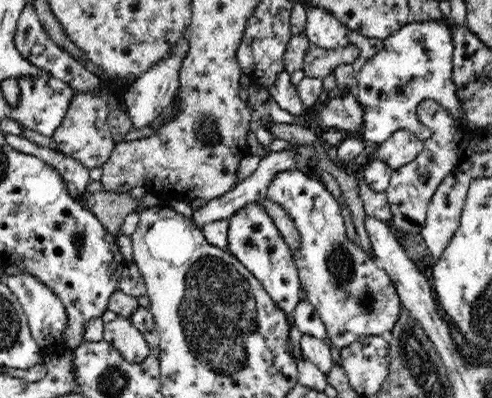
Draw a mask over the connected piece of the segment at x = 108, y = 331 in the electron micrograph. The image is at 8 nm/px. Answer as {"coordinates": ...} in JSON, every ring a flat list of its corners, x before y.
{"coordinates":[[122,316,103,324,103,340,114,345,126,360,136,365,141,365,150,354,150,345,144,335]]}

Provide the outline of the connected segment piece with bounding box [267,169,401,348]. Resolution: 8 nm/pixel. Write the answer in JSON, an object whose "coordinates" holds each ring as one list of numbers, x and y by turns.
{"coordinates":[[284,169,273,174,267,188,267,197,286,208,300,229,302,246,298,256,294,256,299,269,300,286,307,290,308,302,318,309,332,343,336,347,346,348,362,336,387,336,394,328,399,315,401,300,397,288,377,261,370,259,362,248,356,247,348,239,340,203,334,199,325,185,310,179,304,169]]}

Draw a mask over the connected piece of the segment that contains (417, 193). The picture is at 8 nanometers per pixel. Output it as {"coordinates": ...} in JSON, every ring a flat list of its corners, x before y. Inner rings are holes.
{"coordinates":[[422,100,416,108,416,113,420,123,430,130,430,138,424,141,424,150,414,160,398,168,396,172,392,171,385,194,391,208,390,226,399,237,421,234,430,197,457,164,459,155,469,141,465,131,457,125,457,118,436,100]]}

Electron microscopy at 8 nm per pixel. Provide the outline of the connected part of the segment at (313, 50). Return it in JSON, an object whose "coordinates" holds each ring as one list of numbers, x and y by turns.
{"coordinates":[[310,46,303,62,303,72,306,77,324,78,342,65,352,64,358,58,358,48,348,46,347,48,335,49]]}

